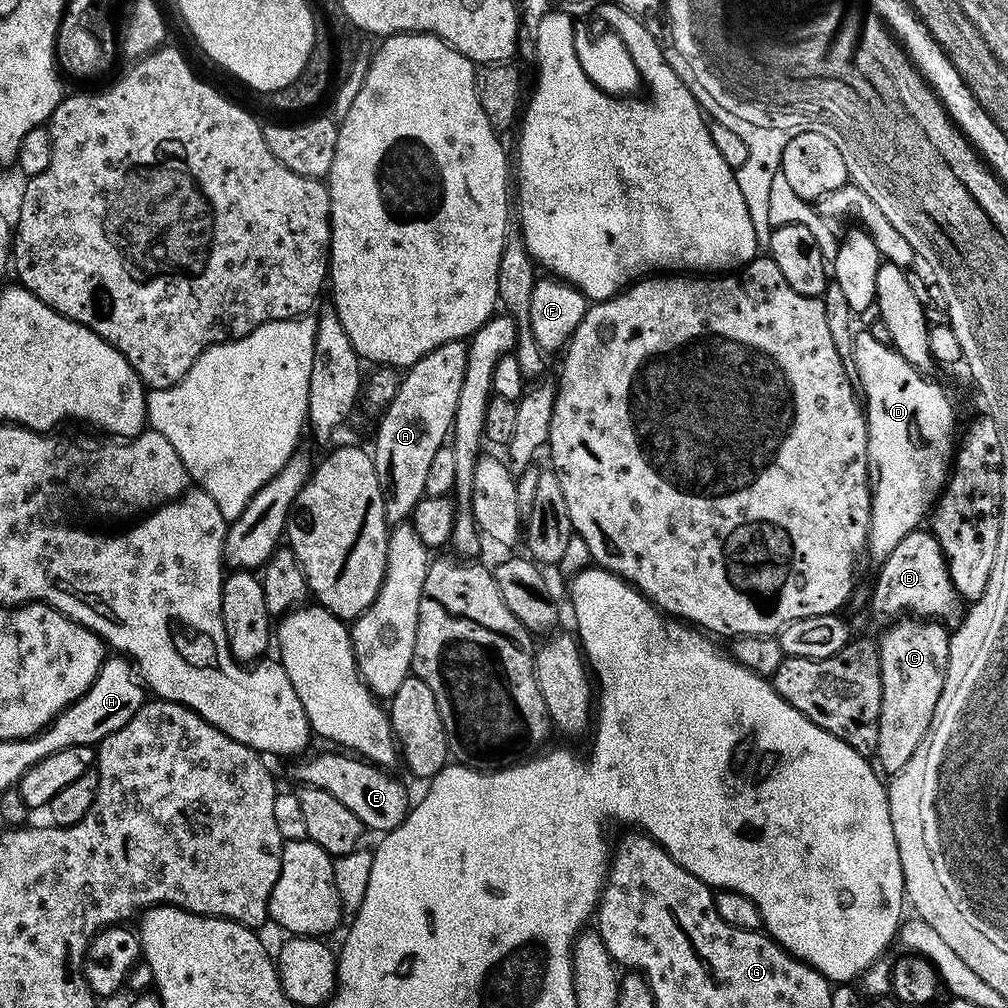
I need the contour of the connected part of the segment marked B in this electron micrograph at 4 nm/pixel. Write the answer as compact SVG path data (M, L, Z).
M928 530L906 534L898 546L879 565L876 585L872 588L872 616L892 622L905 614L916 618L935 618L945 625L956 626L965 617L966 608L954 590L942 546Z

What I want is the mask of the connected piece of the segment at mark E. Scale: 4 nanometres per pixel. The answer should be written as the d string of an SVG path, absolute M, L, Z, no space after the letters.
M324 752L313 760L301 759L301 764L296 768L299 783L313 784L334 794L334 798L338 798L338 802L342 802L346 810L354 810L365 829L372 831L373 828L374 831L380 832L379 834L393 832L408 817L410 800L408 804L407 790L388 773L391 771L355 755L336 752Z

